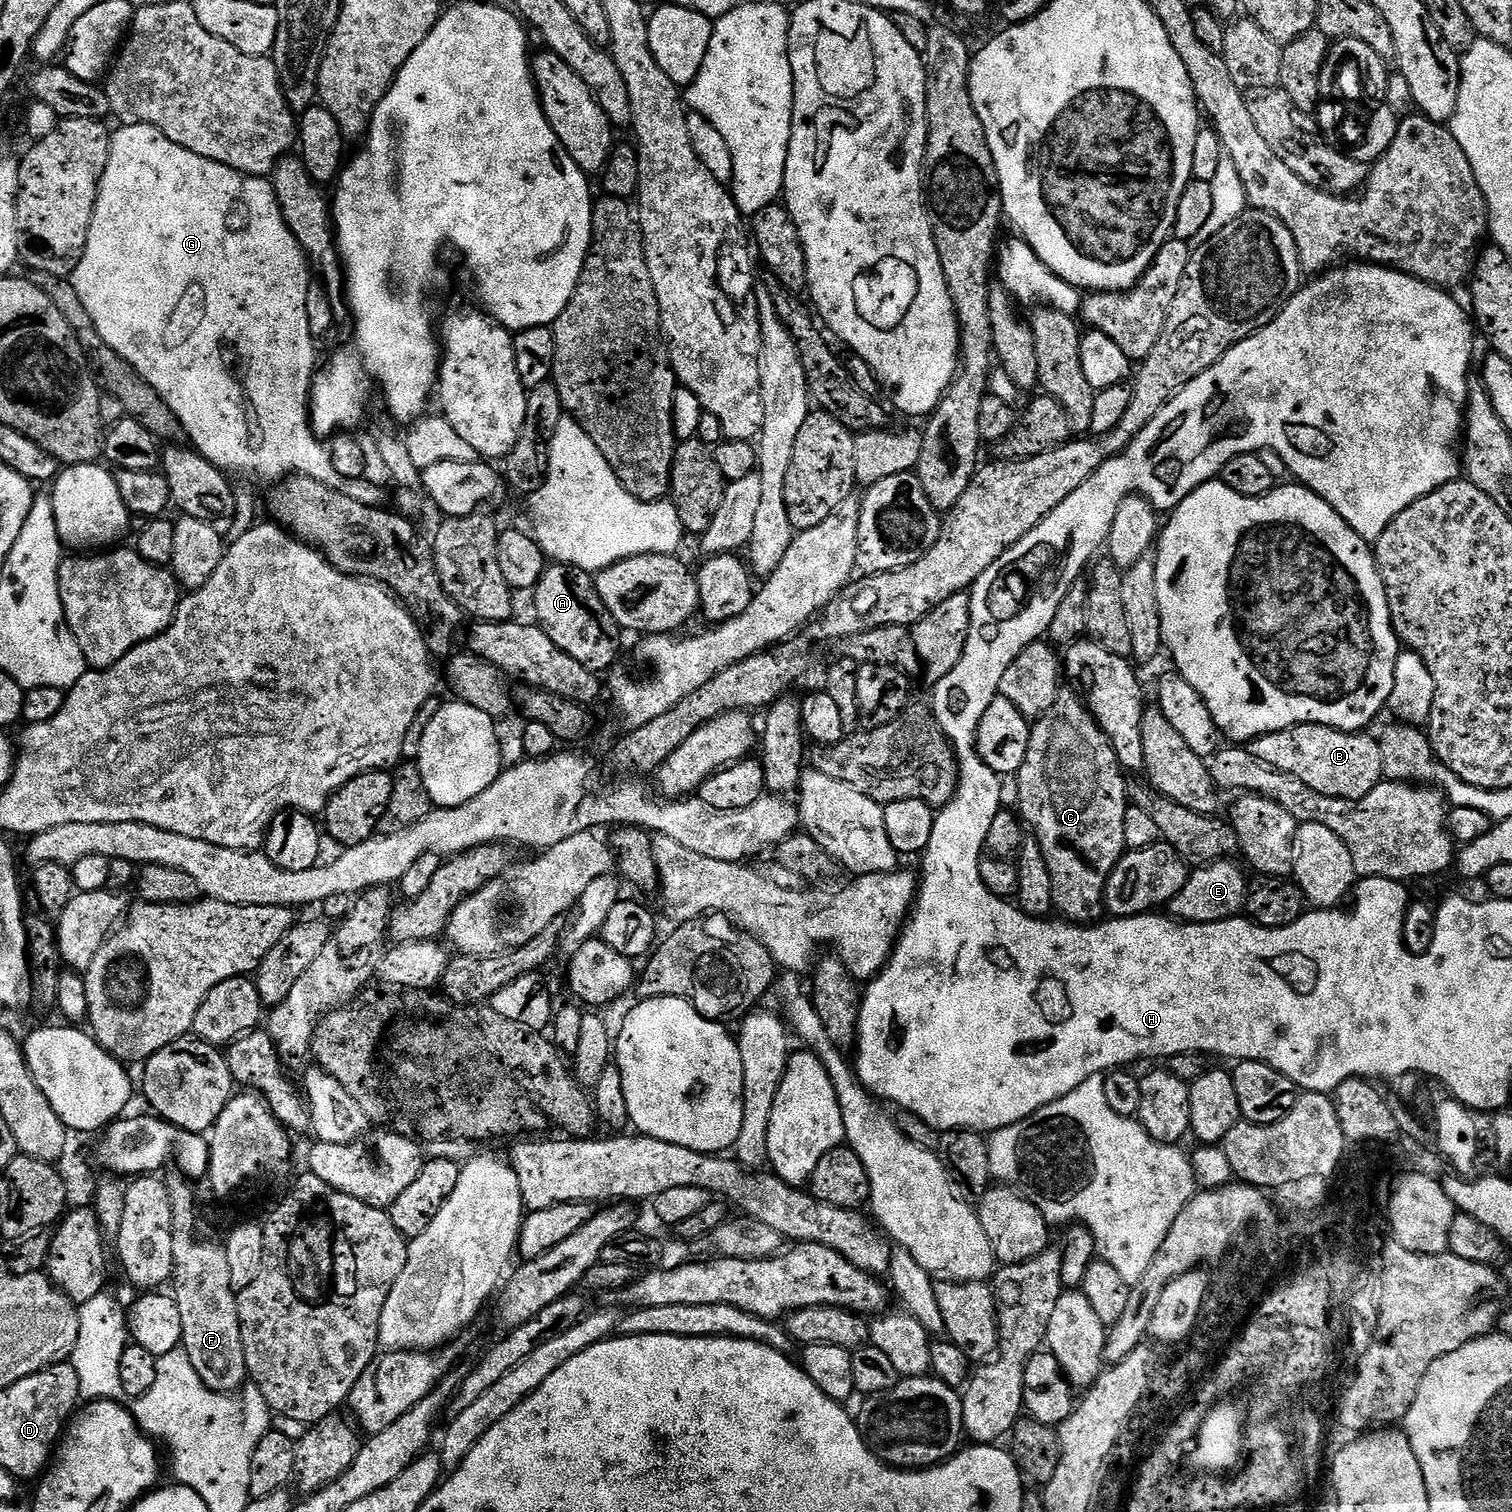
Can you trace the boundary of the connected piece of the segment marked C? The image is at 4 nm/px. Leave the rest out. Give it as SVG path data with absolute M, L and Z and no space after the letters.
M1061 690L1056 695L1054 706L1050 706L1047 714L1031 725L1030 742L1018 773L1020 781L1016 784L1016 792L1020 795L1019 815L1029 829L1032 827L1036 831L1034 839L1046 858L1046 866L1050 866L1055 911L1069 922L1086 924L1099 921L1105 915L1104 887L1126 851L1124 823L1130 801L1129 781L1114 754L1110 738L1106 738L1087 703L1077 696L1068 690Z

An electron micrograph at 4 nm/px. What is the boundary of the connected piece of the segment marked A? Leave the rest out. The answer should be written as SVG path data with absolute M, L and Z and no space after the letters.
M549 563L536 584L534 595L535 623L550 636L554 645L596 674L602 673L603 668L615 662L620 652L622 629L614 614L606 610L606 602L602 602L598 594L593 573L569 564Z

